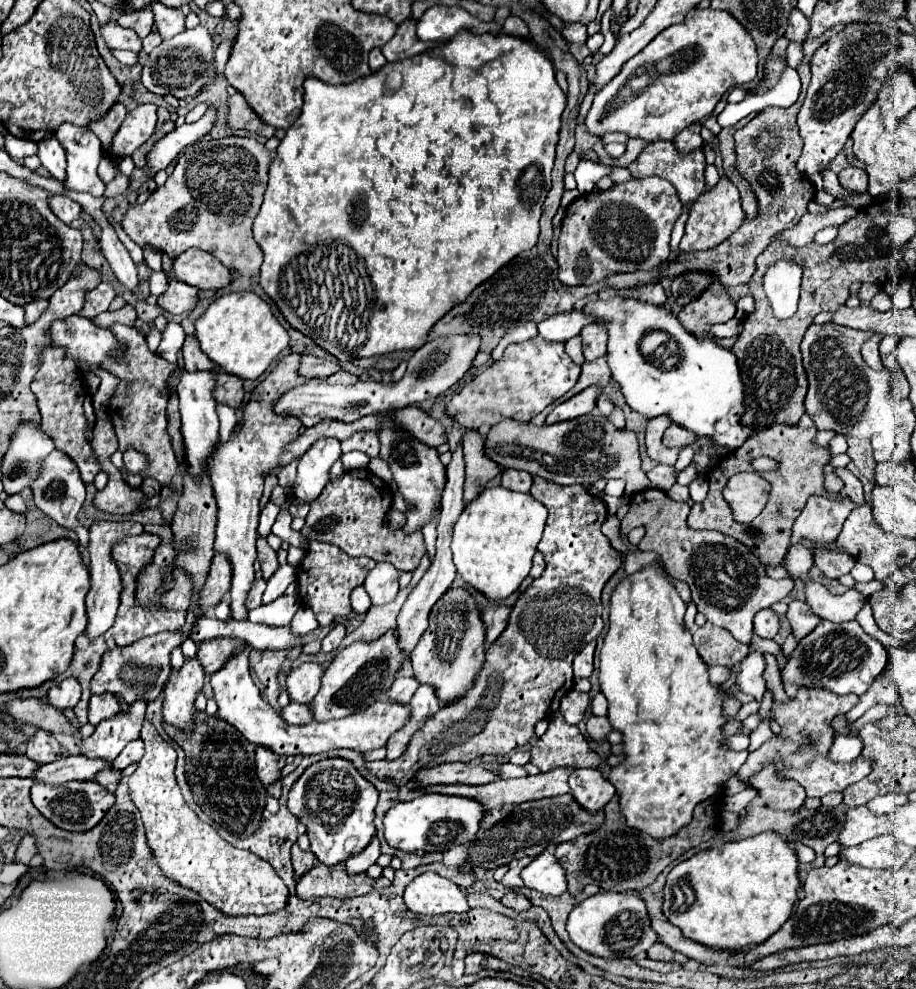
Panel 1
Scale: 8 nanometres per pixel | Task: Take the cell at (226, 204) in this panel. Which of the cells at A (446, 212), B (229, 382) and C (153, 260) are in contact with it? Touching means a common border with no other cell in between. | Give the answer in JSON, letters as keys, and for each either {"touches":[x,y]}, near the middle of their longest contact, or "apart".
{"A":{"touches":[256,216]},"B":"apart","C":{"touches":[152,248]}}

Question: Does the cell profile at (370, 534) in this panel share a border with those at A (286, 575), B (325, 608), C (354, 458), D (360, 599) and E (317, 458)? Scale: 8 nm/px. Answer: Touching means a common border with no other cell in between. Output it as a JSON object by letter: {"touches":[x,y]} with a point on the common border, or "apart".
{"A":"apart","B":{"touches":[342,550]},"C":{"touches":[356,468]},"D":"apart","E":{"touches":[320,492]}}

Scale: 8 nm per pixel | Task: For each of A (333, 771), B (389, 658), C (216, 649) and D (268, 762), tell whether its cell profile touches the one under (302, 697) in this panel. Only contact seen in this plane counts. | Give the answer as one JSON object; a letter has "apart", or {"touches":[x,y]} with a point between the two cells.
{"A":"apart","B":{"touches":[318,688]},"C":"apart","D":"apart"}

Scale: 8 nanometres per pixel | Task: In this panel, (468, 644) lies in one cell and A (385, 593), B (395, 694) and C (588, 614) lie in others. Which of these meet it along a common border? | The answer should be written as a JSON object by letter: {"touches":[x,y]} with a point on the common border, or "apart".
{"A":"apart","B":{"touches":[416,679]},"C":{"touches":[474,680]}}

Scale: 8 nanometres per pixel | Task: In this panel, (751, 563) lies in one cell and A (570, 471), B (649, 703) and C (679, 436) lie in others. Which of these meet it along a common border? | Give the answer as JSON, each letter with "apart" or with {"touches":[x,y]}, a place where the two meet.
{"A":{"touches":[640,491]},"B":{"touches":[667,572]},"C":"apart"}

